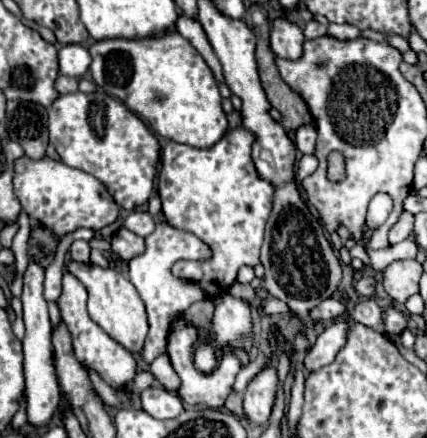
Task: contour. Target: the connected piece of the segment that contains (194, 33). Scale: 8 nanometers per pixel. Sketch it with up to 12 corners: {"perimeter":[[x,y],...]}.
{"perimeter":[[179,16],[179,34],[197,48],[215,80],[223,82],[219,60],[197,20]]}

